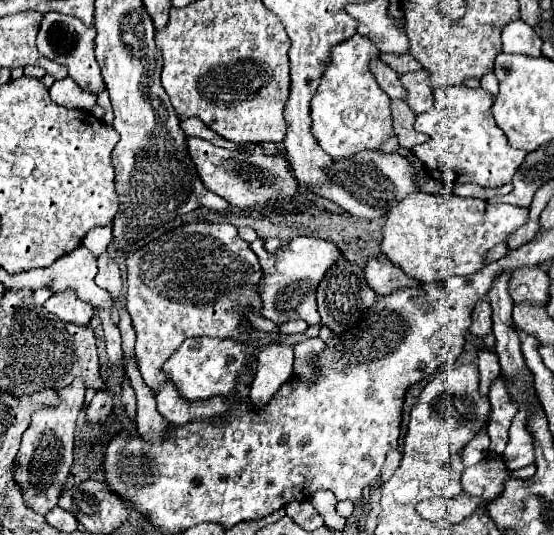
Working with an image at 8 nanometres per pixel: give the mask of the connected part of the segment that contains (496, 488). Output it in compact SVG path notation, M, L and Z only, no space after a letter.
M487 458L465 470L461 486L465 494L477 496L487 502L487 500L495 500L495 496L503 492L503 480L507 480L507 476L529 480L531 476L535 476L535 464L519 470L507 470L501 458Z

